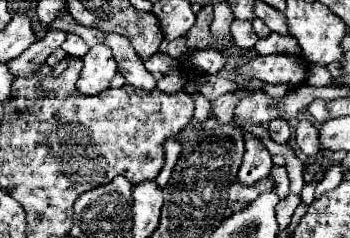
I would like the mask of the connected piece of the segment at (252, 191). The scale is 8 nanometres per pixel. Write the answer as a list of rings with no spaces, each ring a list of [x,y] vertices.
[[[271,176],[263,178],[263,182],[257,182],[255,186],[241,186],[241,182],[235,180],[233,186],[229,188],[227,206],[231,208],[231,212],[243,210],[243,206],[247,206],[247,202],[253,202],[255,198],[259,198],[259,194],[263,190],[271,190],[271,186],[275,186],[275,180]]]

